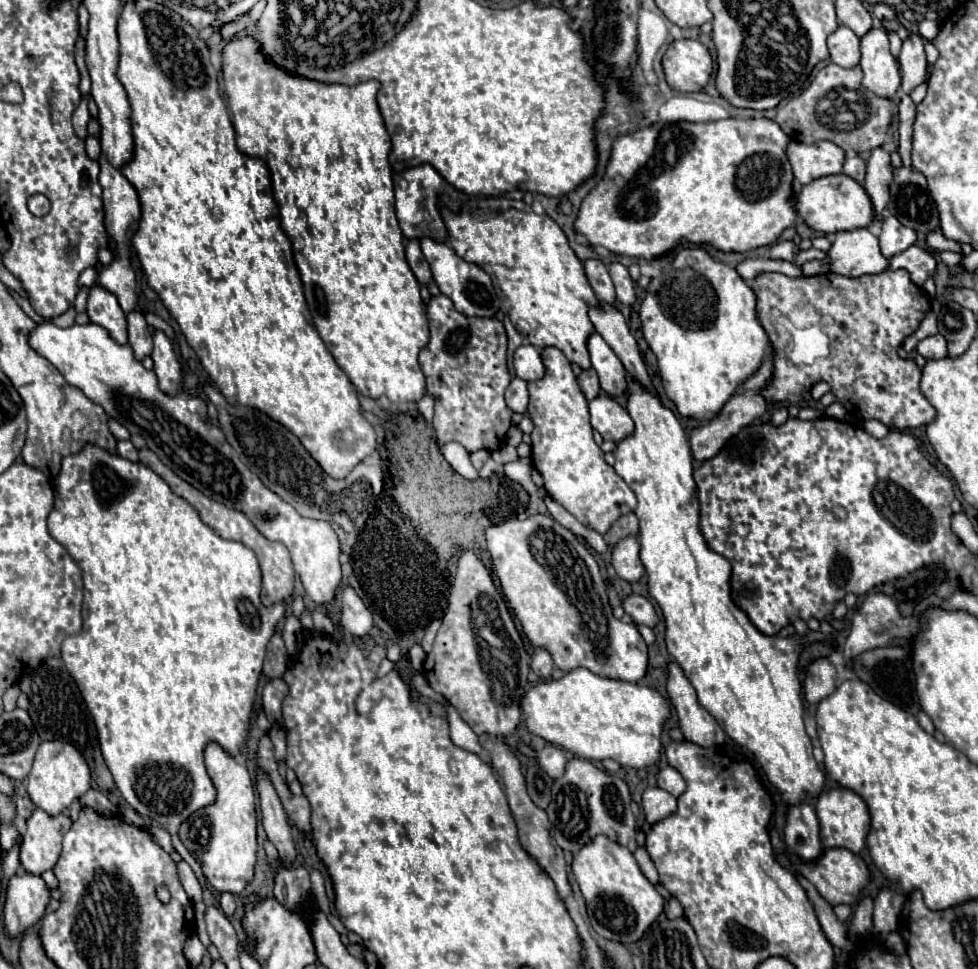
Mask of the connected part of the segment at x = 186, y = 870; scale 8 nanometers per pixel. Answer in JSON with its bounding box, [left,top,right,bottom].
[177,860,203,902]

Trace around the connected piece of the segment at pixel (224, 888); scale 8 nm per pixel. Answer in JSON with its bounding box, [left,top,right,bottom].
[179,742,257,894]

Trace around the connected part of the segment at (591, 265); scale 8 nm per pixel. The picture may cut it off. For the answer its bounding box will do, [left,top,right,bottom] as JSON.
[583,258,615,304]

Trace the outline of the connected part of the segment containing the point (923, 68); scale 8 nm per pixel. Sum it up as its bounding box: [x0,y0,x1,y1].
[899,34,927,94]

